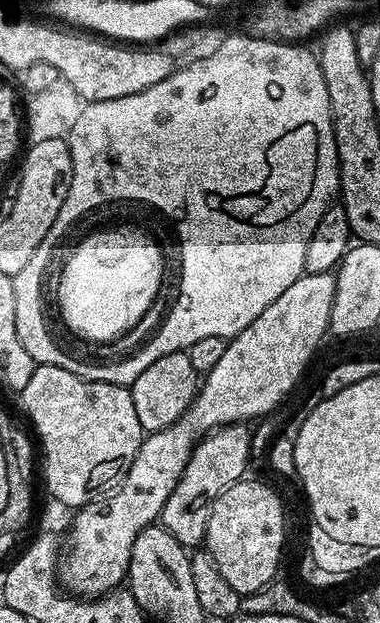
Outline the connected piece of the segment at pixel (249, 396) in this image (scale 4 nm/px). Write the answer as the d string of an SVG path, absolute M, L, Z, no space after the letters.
M304 272L245 331L228 340L221 359L202 378L190 407L169 427L144 436L133 463L110 496L90 501L76 512L79 514L67 533L67 541L65 537L57 564L59 584L66 592L90 599L124 584L137 535L158 522L197 442L222 425L251 423L254 417L273 412L290 395L315 348L323 336L328 336L334 294L334 272Z

